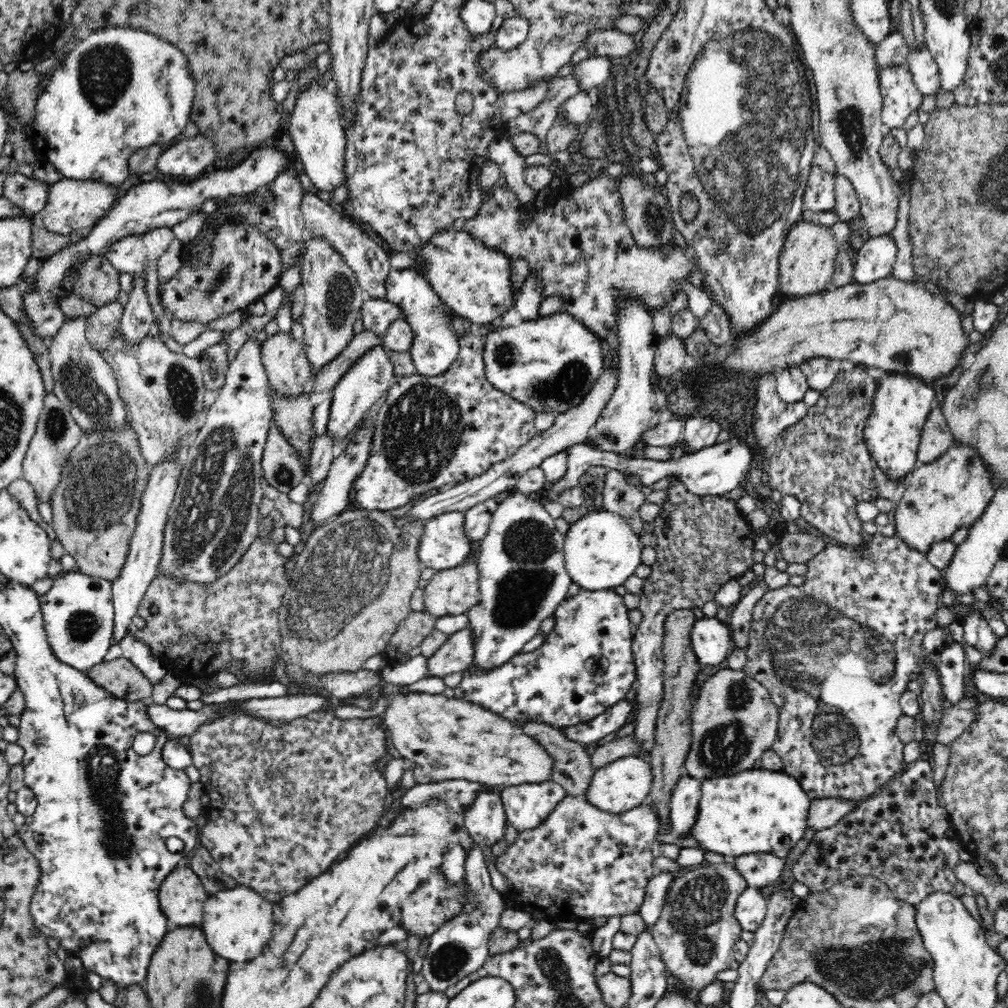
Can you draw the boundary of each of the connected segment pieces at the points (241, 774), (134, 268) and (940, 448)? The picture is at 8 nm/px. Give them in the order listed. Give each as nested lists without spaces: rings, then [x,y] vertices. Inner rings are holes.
[[[242,700],[222,702],[218,705],[218,710],[219,712],[214,719],[208,723],[203,723],[190,736],[182,739],[186,749],[190,751],[190,761],[192,761],[190,765],[199,772],[198,782],[202,784],[202,792],[209,796],[209,803],[202,806],[201,814],[205,817],[205,824],[199,830],[198,846],[206,848],[212,859],[220,865],[220,870],[231,876],[238,885],[248,886],[260,896],[264,896],[266,900],[278,902],[278,898],[284,898],[288,894],[298,892],[311,879],[328,870],[341,856],[341,852],[350,850],[362,836],[370,833],[379,824],[378,821],[383,818],[389,786],[383,777],[385,766],[379,766],[378,762],[391,750],[388,733],[383,726],[382,716],[342,720],[338,718],[336,712],[322,710],[310,712],[304,717],[296,718],[282,725],[274,725],[266,719],[258,719],[258,717],[250,715],[248,710],[243,708]]]
[[[158,226],[158,228],[147,230],[145,234],[126,236],[118,240],[110,246],[108,253],[105,254],[112,266],[120,273],[126,272],[126,274],[144,279],[144,289],[146,289],[146,295],[148,295],[150,307],[152,307],[152,313],[154,313],[154,322],[170,322],[170,317],[166,315],[166,310],[164,310],[158,298],[158,286],[160,284],[158,259],[166,253],[174,240],[175,235],[170,226]]]
[[[938,406],[930,411],[924,423],[917,459],[924,465],[931,463],[942,456],[952,446],[954,440],[955,438],[946,424],[946,419],[940,411],[940,406]]]

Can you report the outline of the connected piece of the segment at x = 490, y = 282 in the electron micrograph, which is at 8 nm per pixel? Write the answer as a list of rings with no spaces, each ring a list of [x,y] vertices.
[[[456,227],[436,234],[430,244],[421,249],[420,256],[425,260],[426,267],[420,273],[454,313],[482,327],[491,327],[496,318],[514,306],[516,289],[512,285],[511,268],[516,259],[486,247],[466,230]]]

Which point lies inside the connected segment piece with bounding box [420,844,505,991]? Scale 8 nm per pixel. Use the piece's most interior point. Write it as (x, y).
(459, 947)

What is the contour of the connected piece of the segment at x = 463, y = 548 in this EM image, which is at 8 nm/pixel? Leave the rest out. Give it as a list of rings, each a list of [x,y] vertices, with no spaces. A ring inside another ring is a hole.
[[[450,511],[424,523],[418,556],[422,567],[437,571],[454,568],[470,560],[474,546],[465,531],[465,513]]]

